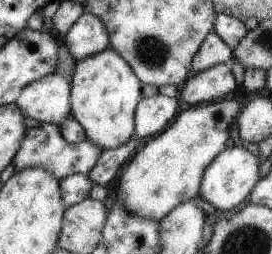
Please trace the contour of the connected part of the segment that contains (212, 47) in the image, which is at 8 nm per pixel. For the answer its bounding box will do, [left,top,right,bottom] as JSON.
[192,30,233,73]

